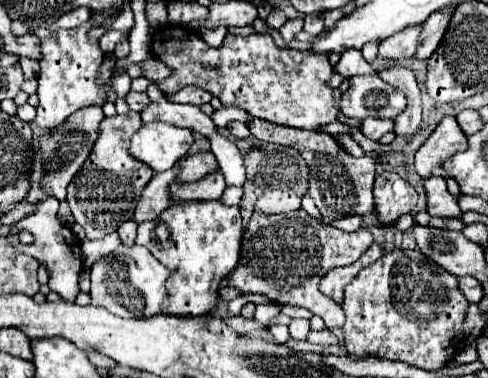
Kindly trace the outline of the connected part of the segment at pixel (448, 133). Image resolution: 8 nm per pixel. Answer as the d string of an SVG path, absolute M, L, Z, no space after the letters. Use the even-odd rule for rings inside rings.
M445 117L425 145L415 153L415 171L427 179L437 165L443 165L445 159L455 155L457 151L467 149L467 137L461 131L455 117Z

